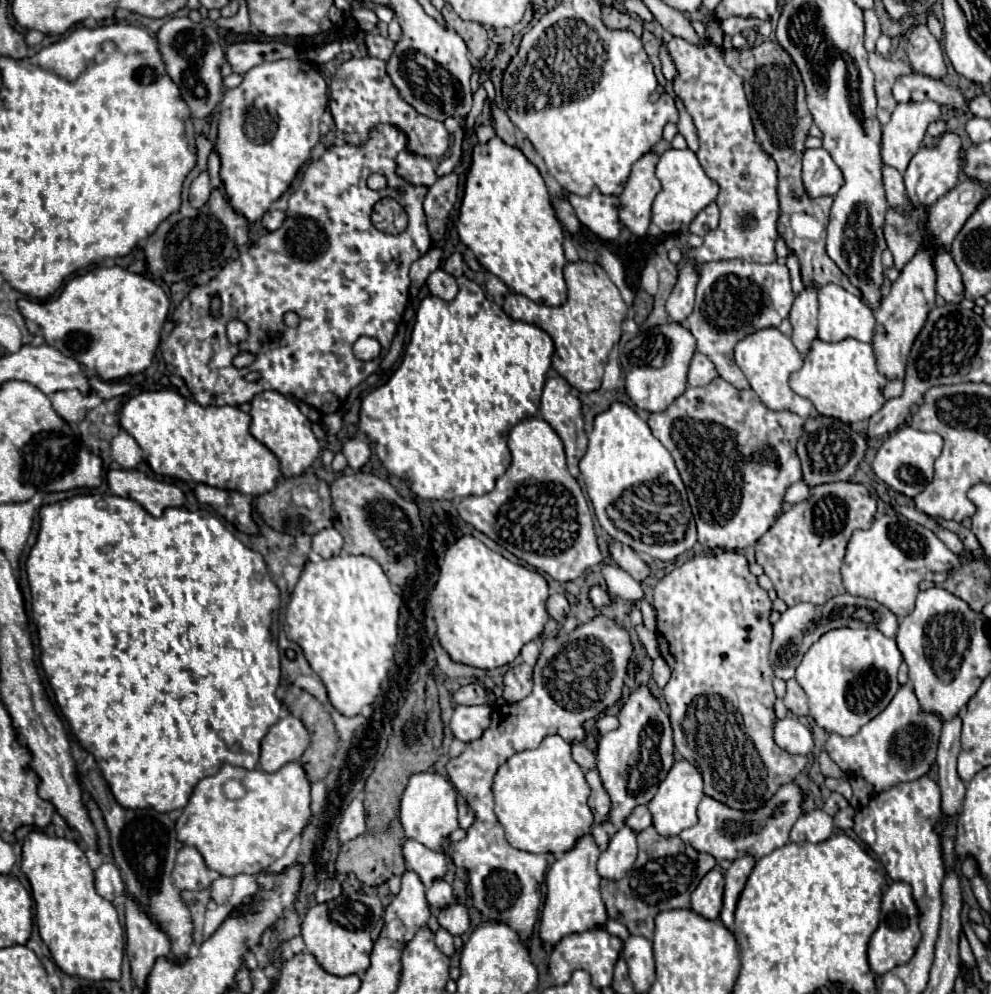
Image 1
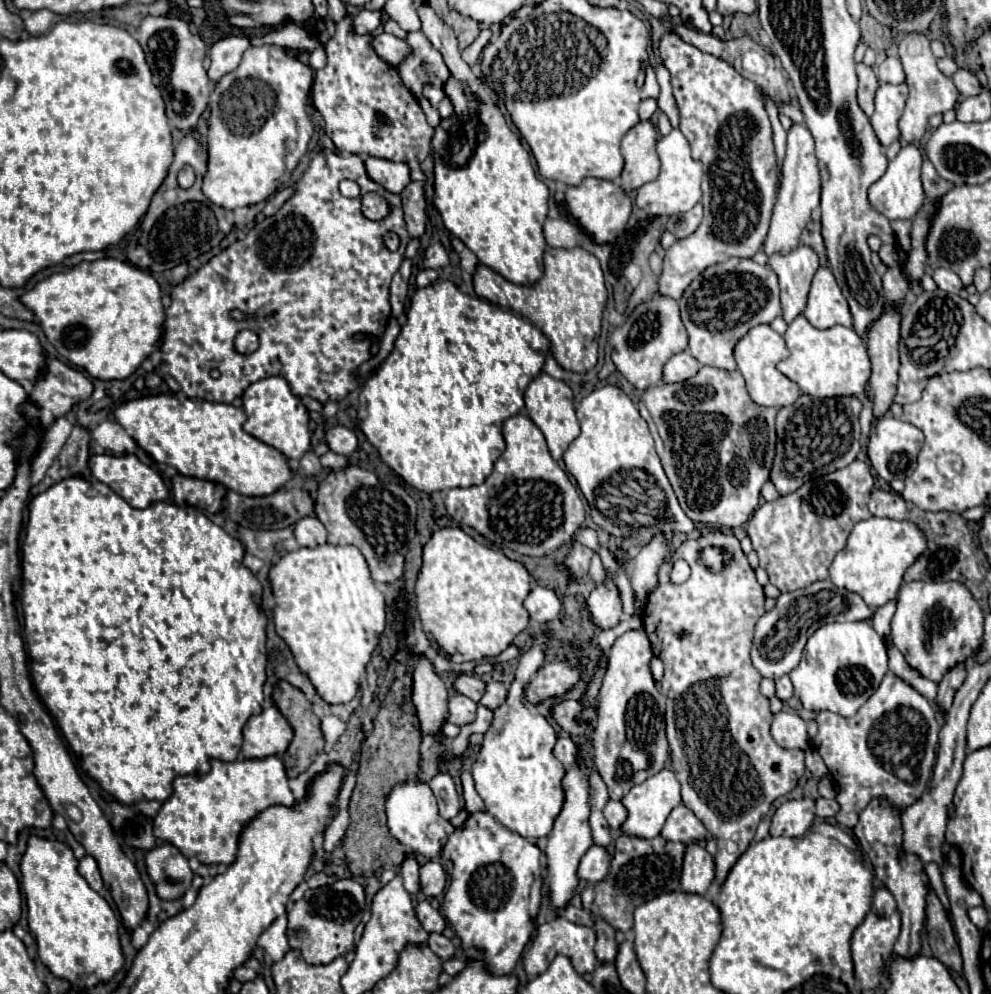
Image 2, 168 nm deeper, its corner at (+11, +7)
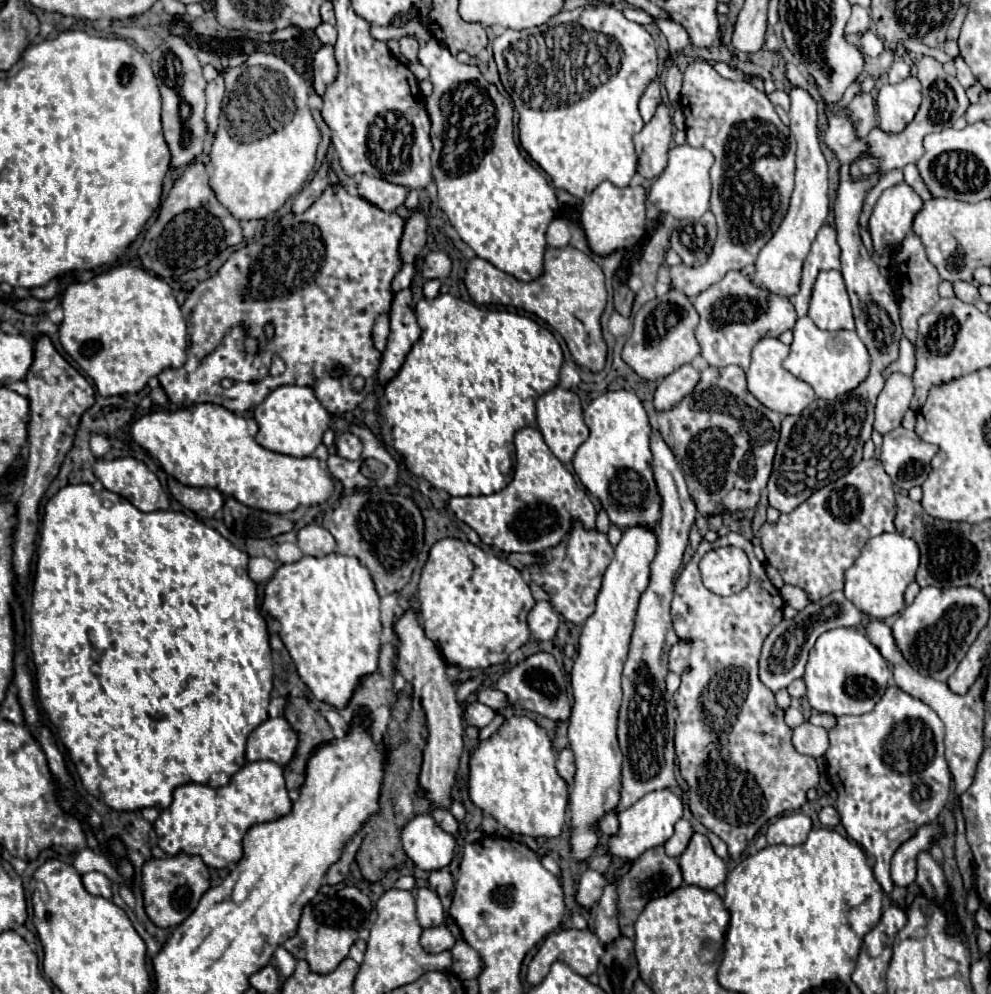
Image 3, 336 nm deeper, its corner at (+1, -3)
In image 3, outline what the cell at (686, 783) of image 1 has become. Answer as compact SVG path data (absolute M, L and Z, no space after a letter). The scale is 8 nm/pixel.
M669 789L651 791L649 795L641 797L631 807L617 813L619 831L609 837L609 843L607 843L609 855L633 861L647 849L663 845L673 835L673 825L681 819L681 815L683 815L683 805L681 805L681 799L673 791L669 791Z

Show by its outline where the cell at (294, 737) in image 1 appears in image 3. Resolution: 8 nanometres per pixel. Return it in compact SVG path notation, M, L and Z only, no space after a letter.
M267 719L247 739L245 757L247 761L269 759L277 765L287 765L297 747L297 733L291 729L287 719Z

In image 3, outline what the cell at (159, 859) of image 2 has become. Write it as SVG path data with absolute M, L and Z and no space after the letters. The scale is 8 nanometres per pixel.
M177 853L175 857L149 859L141 869L143 905L157 927L175 927L197 907L201 895L209 889L209 869L197 855Z

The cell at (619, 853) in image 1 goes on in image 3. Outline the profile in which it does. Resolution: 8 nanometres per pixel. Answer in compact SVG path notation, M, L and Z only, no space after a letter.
M585 871L579 879L579 887L577 887L577 895L575 895L575 901L583 907L583 909L591 909L599 897L601 897L601 891L605 887L605 883L609 883L609 877L607 875L601 875L597 871Z

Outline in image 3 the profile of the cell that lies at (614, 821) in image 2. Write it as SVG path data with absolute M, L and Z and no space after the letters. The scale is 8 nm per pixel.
M607 813L601 821L599 821L599 831L603 835L613 835L613 831L617 831L619 823L617 823L617 815L615 813Z

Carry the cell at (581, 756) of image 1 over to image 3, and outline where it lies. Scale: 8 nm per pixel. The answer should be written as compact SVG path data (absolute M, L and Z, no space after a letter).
M563 749L563 751L559 753L557 771L559 771L559 775L561 775L569 785L573 783L573 777L575 777L575 759L573 759L573 751Z

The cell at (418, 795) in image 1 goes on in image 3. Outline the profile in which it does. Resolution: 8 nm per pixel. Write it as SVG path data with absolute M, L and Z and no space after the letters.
M431 815L413 817L405 825L401 841L407 857L423 871L443 869L451 863L455 837L451 833L441 831L441 827L433 823Z

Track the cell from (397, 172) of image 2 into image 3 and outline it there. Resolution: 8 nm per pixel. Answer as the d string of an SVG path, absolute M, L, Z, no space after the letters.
M363 175L363 179L359 181L359 195L369 201L371 205L379 207L381 211L397 211L407 197L407 189L405 187L397 187L393 183L385 183L385 179L377 179L371 175Z

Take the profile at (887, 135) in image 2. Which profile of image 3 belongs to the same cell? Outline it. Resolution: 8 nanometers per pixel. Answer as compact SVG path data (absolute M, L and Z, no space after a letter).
M907 77L901 83L885 83L877 93L879 127L897 133L907 127L921 105L921 83L917 77Z

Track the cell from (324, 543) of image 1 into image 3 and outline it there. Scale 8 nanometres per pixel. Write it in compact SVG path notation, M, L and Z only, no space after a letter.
M307 525L297 533L297 545L303 551L303 555L311 557L323 557L333 553L335 549L335 539L333 535L321 527L321 525Z

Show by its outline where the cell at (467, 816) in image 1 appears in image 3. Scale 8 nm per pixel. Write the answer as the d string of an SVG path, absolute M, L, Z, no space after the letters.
M433 809L433 811L431 811L431 817L433 817L435 823L437 823L443 831L447 831L447 833L455 833L455 831L459 829L459 823L455 821L455 817L453 817L447 809Z

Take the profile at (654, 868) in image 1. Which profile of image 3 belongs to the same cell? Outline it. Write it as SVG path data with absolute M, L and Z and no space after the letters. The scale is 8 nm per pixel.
M653 847L649 851L645 851L645 855L641 855L629 869L629 873L623 875L621 883L619 883L619 899L617 899L617 909L619 909L619 931L621 935L633 939L635 931L633 925L639 917L639 913L645 909L645 903L649 903L649 899L667 895L669 891L677 889L683 885L683 875L681 875L681 867L677 863L677 859L667 857L663 847Z

